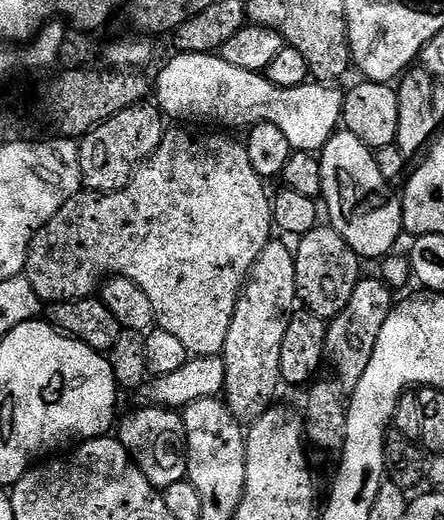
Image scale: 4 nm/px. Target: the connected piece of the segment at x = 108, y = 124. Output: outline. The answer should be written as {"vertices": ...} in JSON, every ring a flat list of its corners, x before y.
{"vertices":[[137,105,118,113,112,119,105,119,79,140,80,148,80,181,89,192,107,193,120,191,132,180,132,173,162,145,162,137,166,130,165,120,155,106]]}

